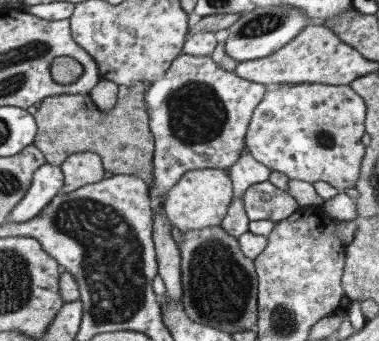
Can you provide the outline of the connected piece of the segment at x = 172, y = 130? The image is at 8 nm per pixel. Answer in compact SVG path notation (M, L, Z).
M182 54L149 88L140 90L154 139L152 188L147 189L152 200L165 194L183 172L203 168L226 170L239 157L249 120L268 87L218 68L210 55Z

